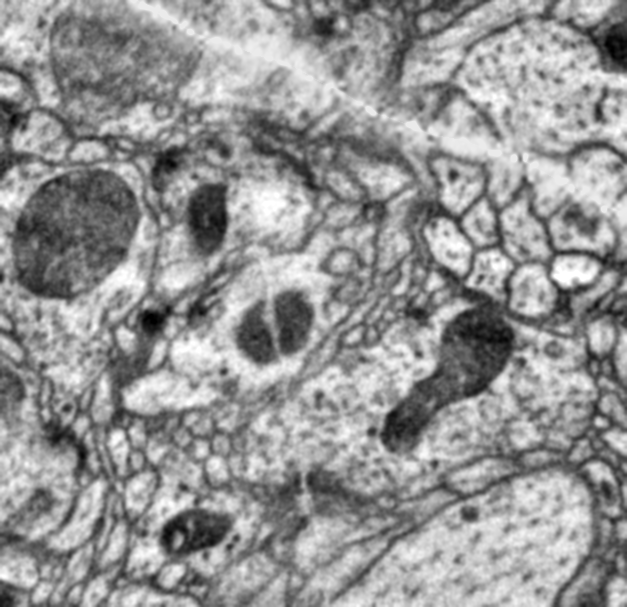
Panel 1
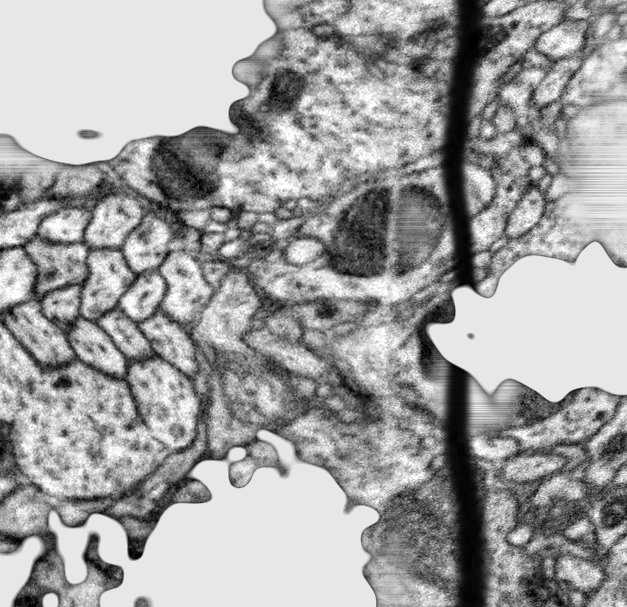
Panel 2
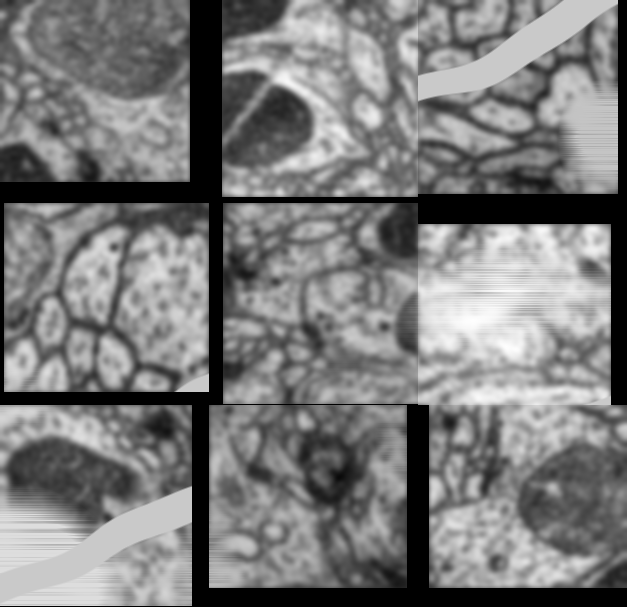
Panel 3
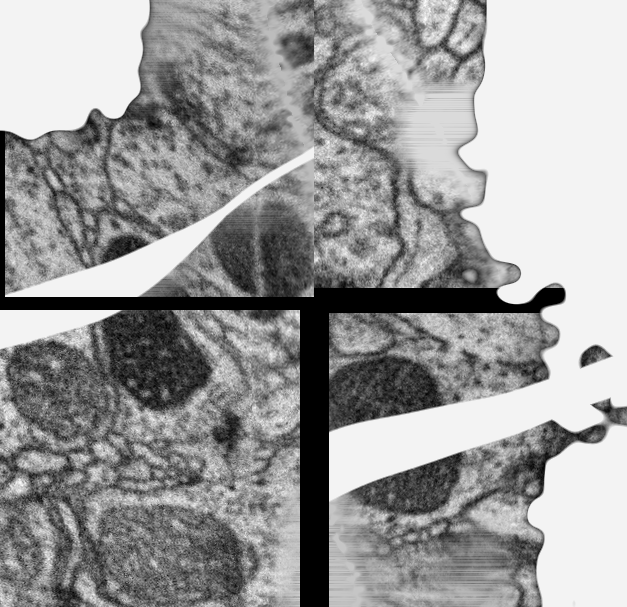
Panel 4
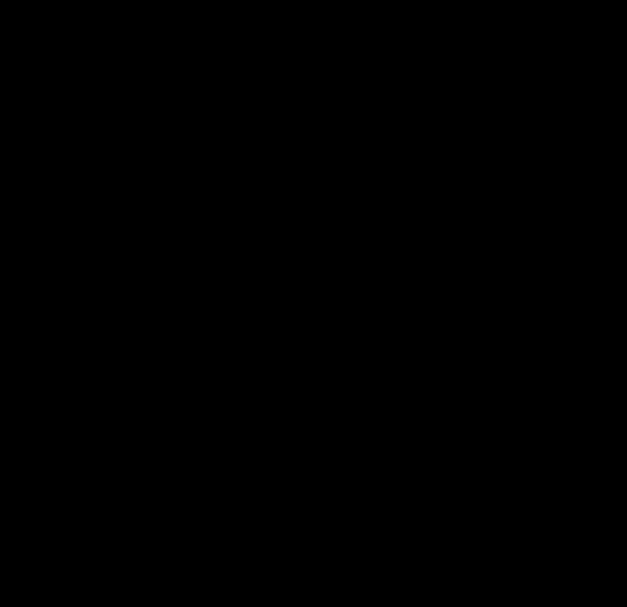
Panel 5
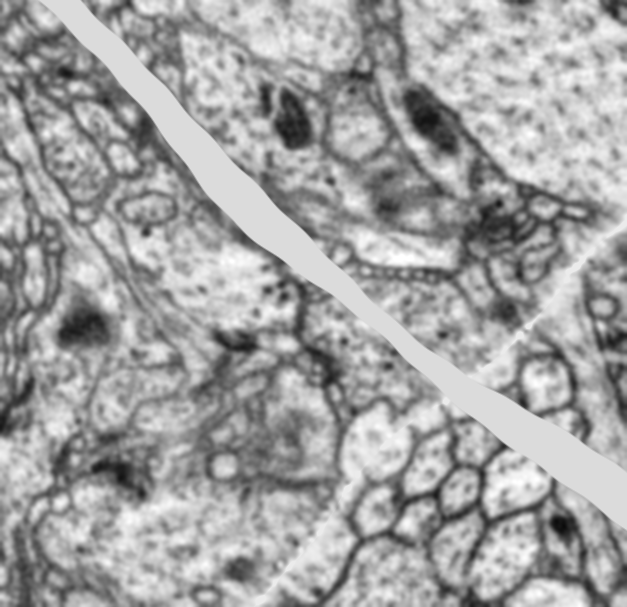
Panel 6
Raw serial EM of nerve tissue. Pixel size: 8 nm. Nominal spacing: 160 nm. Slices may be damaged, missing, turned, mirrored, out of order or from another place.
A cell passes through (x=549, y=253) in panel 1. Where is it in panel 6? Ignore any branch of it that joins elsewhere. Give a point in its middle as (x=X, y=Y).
(x=434, y=462)

